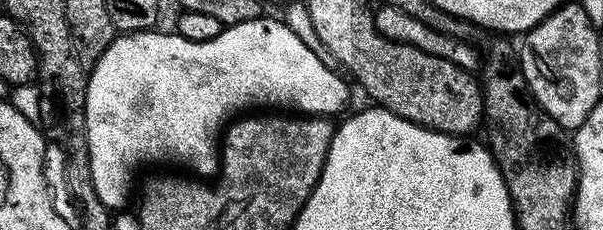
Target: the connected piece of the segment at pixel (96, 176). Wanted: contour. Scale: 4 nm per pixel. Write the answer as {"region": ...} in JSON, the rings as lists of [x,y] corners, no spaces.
{"region":[[[263,16],[256,20],[241,22],[235,26],[227,26],[220,32],[220,36],[203,42],[193,42],[187,38],[181,38],[176,32],[158,33],[157,29],[142,30],[138,34],[119,33],[113,44],[104,52],[104,56],[100,56],[94,69],[89,71],[86,79],[86,127],[88,128],[90,163],[92,164],[92,184],[96,184],[96,196],[100,196],[100,200],[111,212],[121,211],[125,207],[122,205],[125,204],[126,197],[130,194],[134,173],[141,166],[148,165],[149,162],[166,162],[171,158],[174,162],[183,162],[190,169],[187,171],[193,172],[195,175],[217,175],[220,169],[220,139],[231,119],[249,111],[246,110],[249,106],[262,106],[267,102],[270,106],[291,106],[294,109],[291,111],[302,116],[335,116],[334,114],[341,115],[343,113],[341,110],[345,108],[346,101],[350,98],[350,90],[346,87],[347,79],[318,50],[308,48],[308,44],[304,44],[304,40],[300,40],[300,36],[296,36],[296,32],[292,32],[292,28],[288,28],[285,21],[278,19],[277,22],[274,18]]]}

